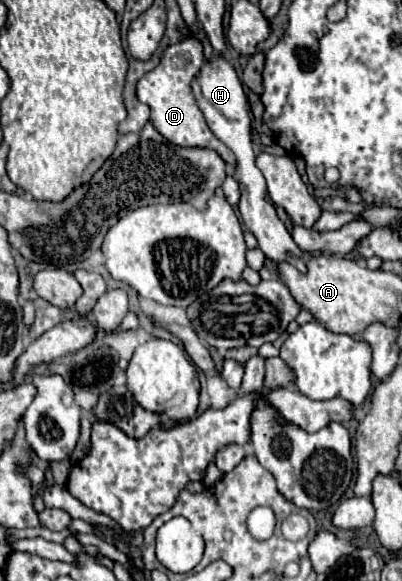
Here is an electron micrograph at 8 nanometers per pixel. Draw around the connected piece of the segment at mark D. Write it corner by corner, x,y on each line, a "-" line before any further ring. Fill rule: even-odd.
185,39
181,43
175,43
171,47
167,47
163,51
161,63
149,71
143,79
137,81
135,93
137,99
145,105
149,105
151,109
151,123
153,127
171,143
179,145
179,147
207,147
213,149
221,155
221,159
227,165
235,165
235,157
233,151
229,147
225,147
223,143
219,143
219,139
215,139
215,135
211,133
211,129
207,127
203,113
199,111
197,103
195,103
195,95
191,91
191,79
199,73
199,67
203,65
203,45
195,39

